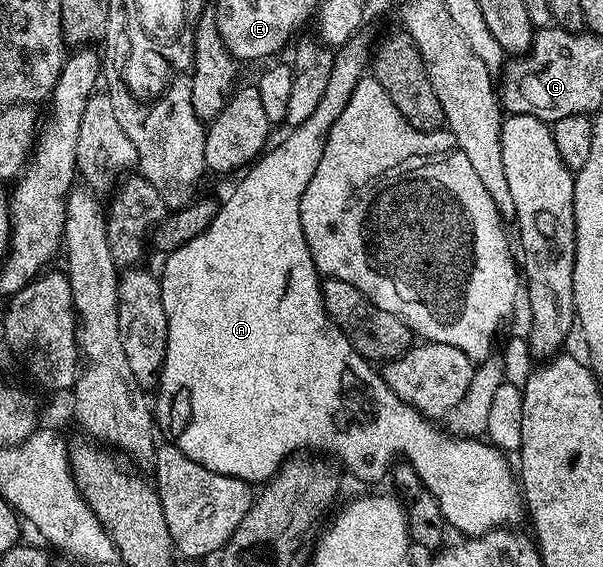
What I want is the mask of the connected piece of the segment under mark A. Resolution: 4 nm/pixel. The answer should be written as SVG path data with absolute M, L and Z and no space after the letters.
M356 34L351 41L338 49L335 52L333 74L329 74L325 95L321 97L321 103L317 105L317 110L313 110L313 114L309 114L309 118L305 118L305 122L294 125L290 129L291 133L276 148L268 147L263 155L246 169L247 177L232 190L231 197L227 201L223 200L218 205L218 212L204 233L198 234L197 238L186 242L164 259L167 261L163 264L159 285L161 286L161 302L165 306L169 334L165 346L165 362L163 369L159 371L157 381L157 393L159 392L157 420L160 425L168 424L173 431L179 432L178 446L184 454L193 458L193 462L205 466L205 470L241 478L252 486L259 486L270 480L288 458L302 453L304 450L310 450L315 454L335 452L334 459L344 469L347 467L363 484L371 484L374 480L381 479L383 471L387 472L391 465L402 458L406 463L411 464L424 489L436 499L436 504L440 507L440 514L450 527L452 524L457 531L464 532L462 535L467 538L484 536L495 528L518 525L515 523L521 518L524 519L525 516L521 488L517 483L517 476L512 465L511 468L507 465L508 457L490 442L484 442L479 438L460 438L454 434L448 434L442 427L434 428L431 425L434 423L428 417L421 415L413 406L401 402L387 388L382 375L376 369L375 372L371 369L374 368L372 361L357 354L357 350L353 350L349 338L345 338L342 330L329 318L323 305L321 277L315 268L313 254L305 242L305 234L301 230L301 194L305 194L305 186L309 186L309 178L313 178L313 173L317 171L317 162L321 162L321 154L325 154L325 142L329 138L329 130L333 130L333 122L337 122L337 118L341 118L341 110L345 110L345 106L349 106L349 98L353 94L357 82L362 80L368 71L372 59L372 45L370 43L367 45L363 34Z

